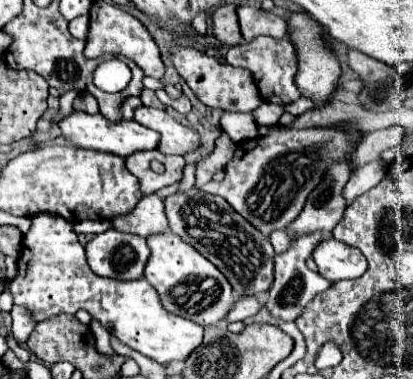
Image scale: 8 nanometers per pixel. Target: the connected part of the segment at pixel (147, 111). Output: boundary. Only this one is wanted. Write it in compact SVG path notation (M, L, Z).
M141 106L141 108L135 110L135 122L143 124L145 128L157 130L161 134L159 150L163 154L181 154L181 156L185 156L187 152L193 152L201 146L199 134L195 130L191 130L189 126L179 124L165 110Z

